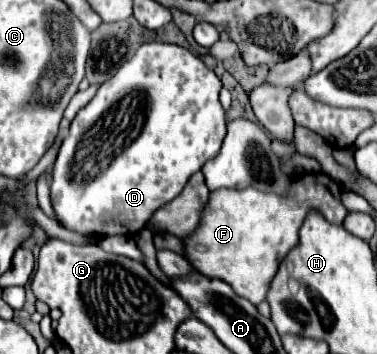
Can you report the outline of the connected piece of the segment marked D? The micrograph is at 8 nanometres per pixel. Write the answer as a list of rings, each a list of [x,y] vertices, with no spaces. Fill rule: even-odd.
[[[164,42],[142,44],[136,50],[136,54],[128,62],[124,62],[110,80],[106,80],[100,86],[96,96],[76,114],[76,118],[70,124],[70,132],[60,146],[60,152],[58,152],[54,170],[52,170],[52,186],[50,186],[50,200],[52,200],[52,208],[54,208],[58,224],[68,230],[74,230],[80,234],[92,234],[92,236],[114,236],[114,234],[134,236],[138,230],[142,230],[146,226],[146,222],[152,218],[152,214],[158,208],[162,208],[164,204],[168,204],[170,200],[174,200],[186,186],[188,178],[220,152],[222,140],[226,136],[224,108],[220,106],[220,100],[218,100],[220,88],[222,88],[222,82],[218,80],[218,76],[198,56],[194,56],[186,48],[174,46],[174,44],[164,44]]]

